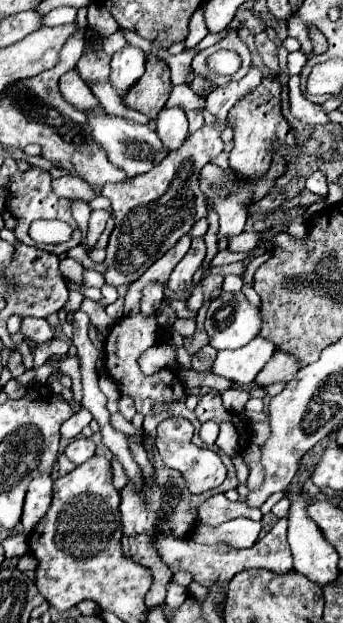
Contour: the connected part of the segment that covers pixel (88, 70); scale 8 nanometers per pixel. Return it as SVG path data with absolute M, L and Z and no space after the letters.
M89 28L87 30L85 52L83 52L81 60L77 62L79 76L87 82L91 92L99 98L99 102L105 108L107 114L119 116L119 118L127 118L127 120L134 120L139 124L147 123L148 120L145 120L147 116L123 106L121 98L117 96L115 88L109 82L109 60L111 58L103 52L101 40L99 40L97 32L93 28Z

